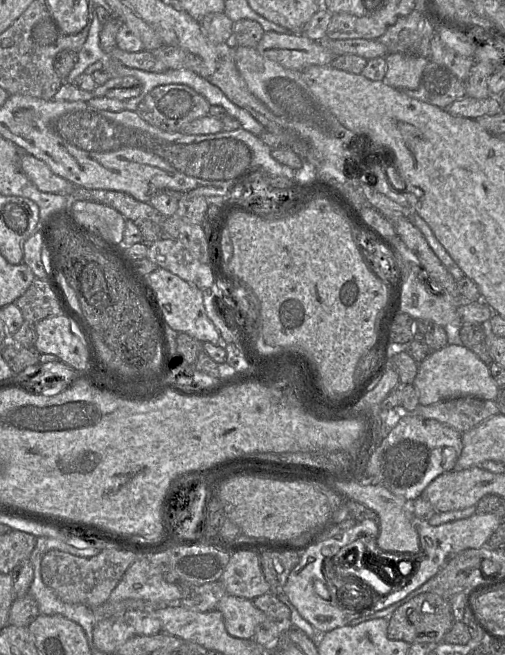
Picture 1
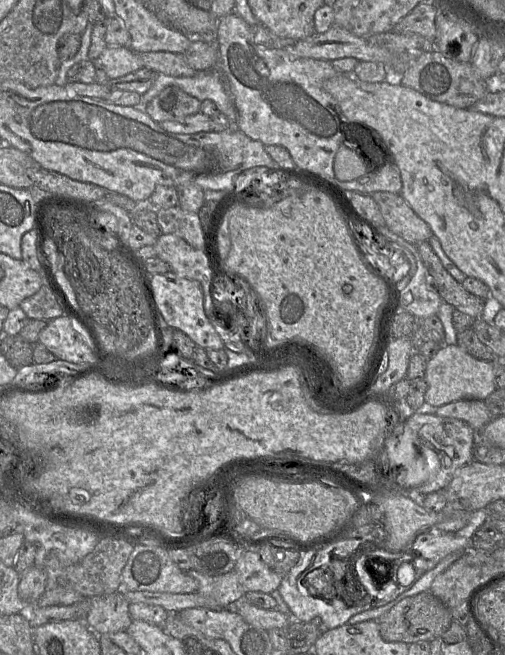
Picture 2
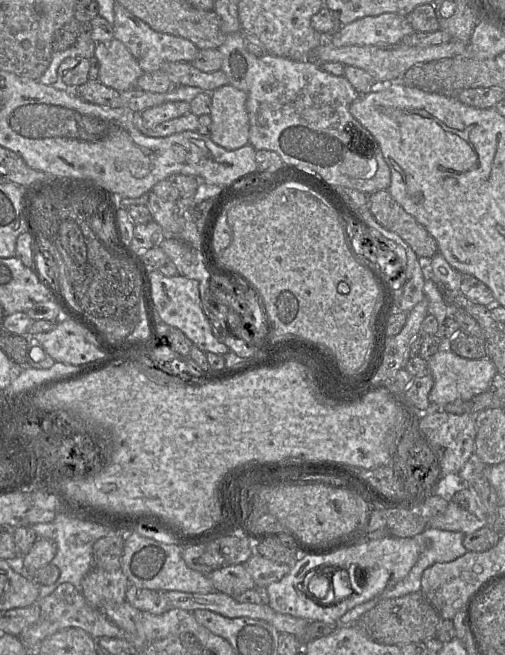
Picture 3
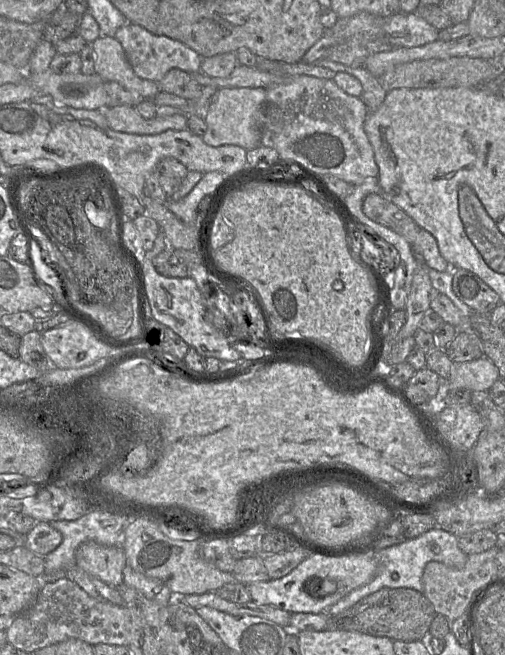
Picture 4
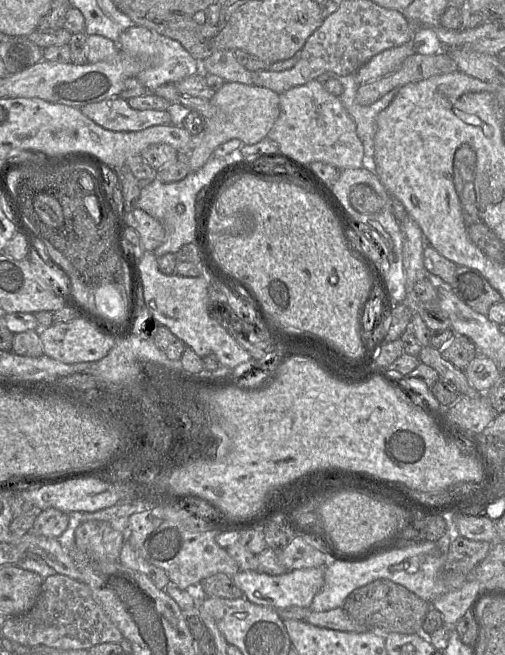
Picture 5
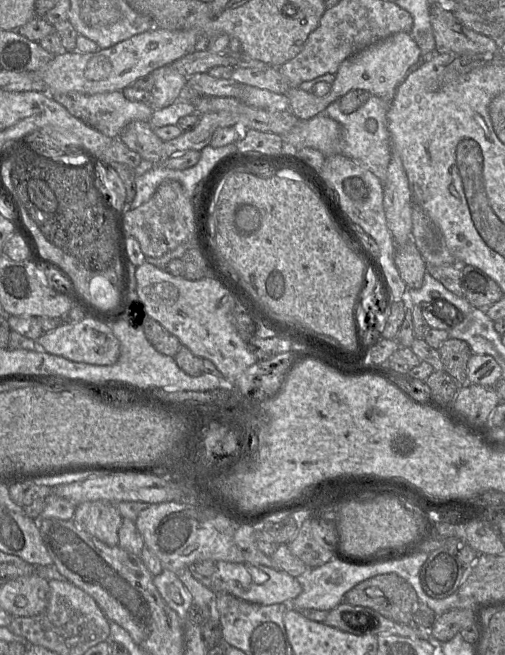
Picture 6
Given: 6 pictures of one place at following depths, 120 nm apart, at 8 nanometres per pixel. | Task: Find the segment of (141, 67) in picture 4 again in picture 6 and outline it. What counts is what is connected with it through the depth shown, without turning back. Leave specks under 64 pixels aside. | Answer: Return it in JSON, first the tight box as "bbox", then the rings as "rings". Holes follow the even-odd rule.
{"bbox":[152,64,188,109],"rings":[[[171,64],[162,66],[152,73],[153,87],[152,109],[167,107],[181,99],[181,91],[185,87],[188,77],[181,74]]]}

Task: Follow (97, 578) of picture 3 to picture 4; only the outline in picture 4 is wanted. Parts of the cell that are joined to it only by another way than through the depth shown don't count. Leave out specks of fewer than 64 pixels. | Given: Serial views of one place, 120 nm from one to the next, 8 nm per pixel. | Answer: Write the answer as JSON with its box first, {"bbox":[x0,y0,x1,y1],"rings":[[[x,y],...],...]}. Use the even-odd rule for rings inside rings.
{"bbox":[75,541,126,588],"rings":[[[86,541],[77,548],[75,556],[76,565],[88,574],[115,588],[123,583],[126,557],[122,547]]]}

